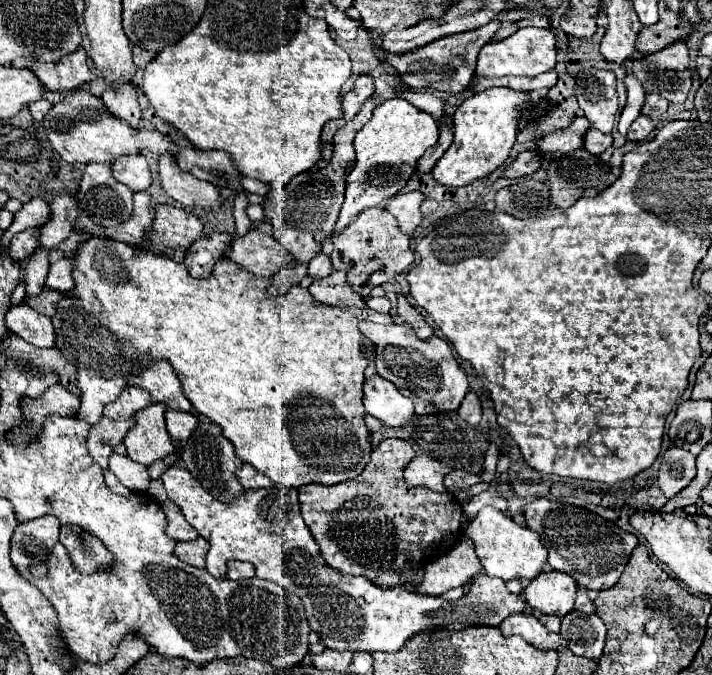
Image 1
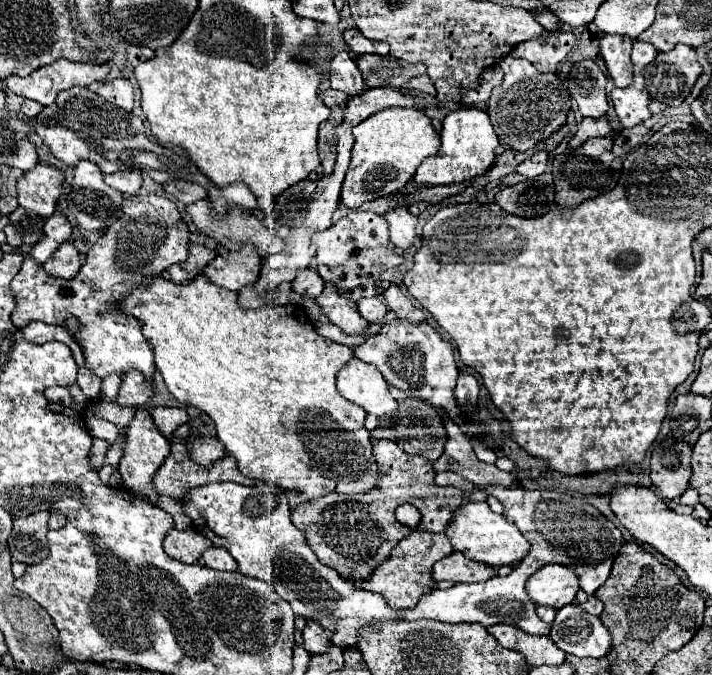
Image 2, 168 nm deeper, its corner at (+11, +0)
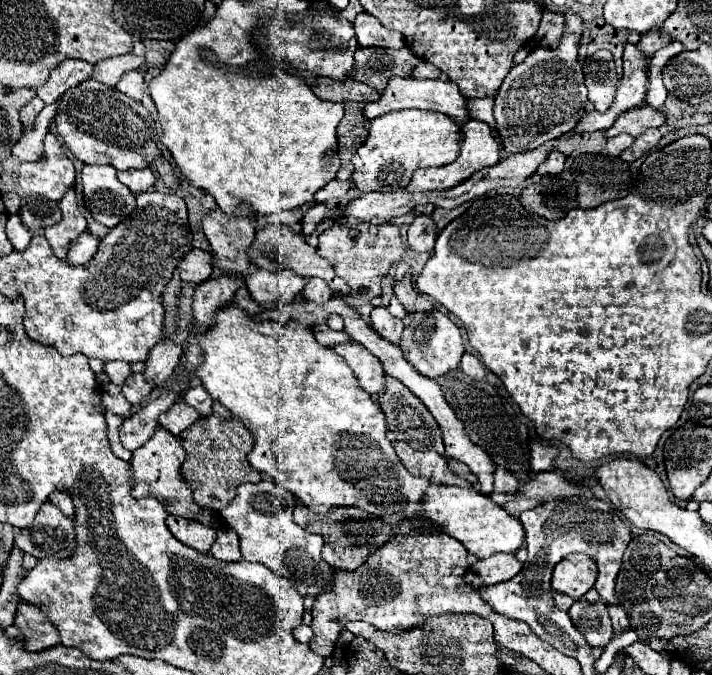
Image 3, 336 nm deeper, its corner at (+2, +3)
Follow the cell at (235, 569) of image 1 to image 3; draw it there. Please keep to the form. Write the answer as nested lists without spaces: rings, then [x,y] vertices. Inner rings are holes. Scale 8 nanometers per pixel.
[[[230,528],[218,530],[218,538],[212,544],[210,554],[214,558],[218,558],[218,560],[224,560],[224,562],[238,562],[238,560],[242,560],[238,534],[234,530],[230,530]]]

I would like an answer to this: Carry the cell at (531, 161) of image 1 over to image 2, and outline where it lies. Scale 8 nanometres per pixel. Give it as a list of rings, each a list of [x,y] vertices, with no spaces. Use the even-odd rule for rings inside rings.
[[[537,151],[531,159],[525,159],[521,161],[517,167],[515,167],[515,173],[523,175],[523,177],[537,177],[545,171],[545,163],[547,163],[547,153],[545,151]]]

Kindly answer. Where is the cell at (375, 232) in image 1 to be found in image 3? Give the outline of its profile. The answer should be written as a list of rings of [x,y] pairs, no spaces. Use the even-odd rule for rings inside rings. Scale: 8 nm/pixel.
[[[362,222],[356,228],[334,224],[332,228],[320,234],[318,254],[326,258],[334,266],[336,274],[348,282],[354,296],[362,300],[372,300],[380,296],[380,280],[386,276],[390,264],[402,260],[402,256],[406,254],[406,246],[402,244],[400,228],[390,222],[386,224]]]

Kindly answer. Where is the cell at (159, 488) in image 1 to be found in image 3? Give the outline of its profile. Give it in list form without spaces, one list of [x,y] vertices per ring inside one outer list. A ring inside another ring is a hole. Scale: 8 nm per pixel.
[[[216,414],[198,418],[198,422],[192,424],[190,430],[180,434],[180,442],[186,450],[182,476],[190,484],[194,500],[200,508],[222,510],[236,496],[236,488],[240,484],[262,480],[260,472],[252,468],[246,458],[248,452],[252,450],[254,438],[244,428],[244,424],[234,416],[230,416],[228,420],[222,420]]]

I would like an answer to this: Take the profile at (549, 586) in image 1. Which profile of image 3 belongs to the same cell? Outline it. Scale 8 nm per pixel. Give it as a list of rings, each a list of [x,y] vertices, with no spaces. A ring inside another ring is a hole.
[[[570,554],[562,558],[560,564],[556,564],[552,574],[552,588],[578,600],[594,586],[596,578],[598,578],[598,566],[590,556]]]

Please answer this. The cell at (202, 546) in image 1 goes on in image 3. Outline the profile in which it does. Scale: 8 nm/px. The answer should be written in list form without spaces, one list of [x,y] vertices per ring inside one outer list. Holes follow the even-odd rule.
[[[168,516],[166,520],[170,532],[186,546],[198,548],[200,552],[208,552],[216,540],[216,530],[210,526],[204,526],[196,520],[186,520],[180,516]]]

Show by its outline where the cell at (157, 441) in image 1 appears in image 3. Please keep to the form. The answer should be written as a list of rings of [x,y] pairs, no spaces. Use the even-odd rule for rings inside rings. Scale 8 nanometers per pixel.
[[[158,426],[154,436],[144,446],[140,446],[138,450],[132,452],[132,468],[134,468],[134,472],[132,472],[132,482],[134,482],[132,496],[134,498],[156,498],[160,504],[164,504],[168,514],[198,520],[204,525],[218,529],[222,523],[217,513],[209,509],[202,509],[194,502],[192,490],[180,474],[184,458],[186,458],[186,452],[184,452],[180,440],[176,436],[172,436],[168,430]]]

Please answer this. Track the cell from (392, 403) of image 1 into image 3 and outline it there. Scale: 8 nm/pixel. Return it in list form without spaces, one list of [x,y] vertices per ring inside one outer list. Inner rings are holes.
[[[346,342],[346,344],[332,346],[332,350],[336,350],[346,360],[346,364],[356,372],[360,386],[368,394],[376,396],[376,394],[382,394],[386,390],[384,370],[382,370],[380,360],[370,356],[370,352],[366,352],[366,348],[362,348],[362,344]]]

